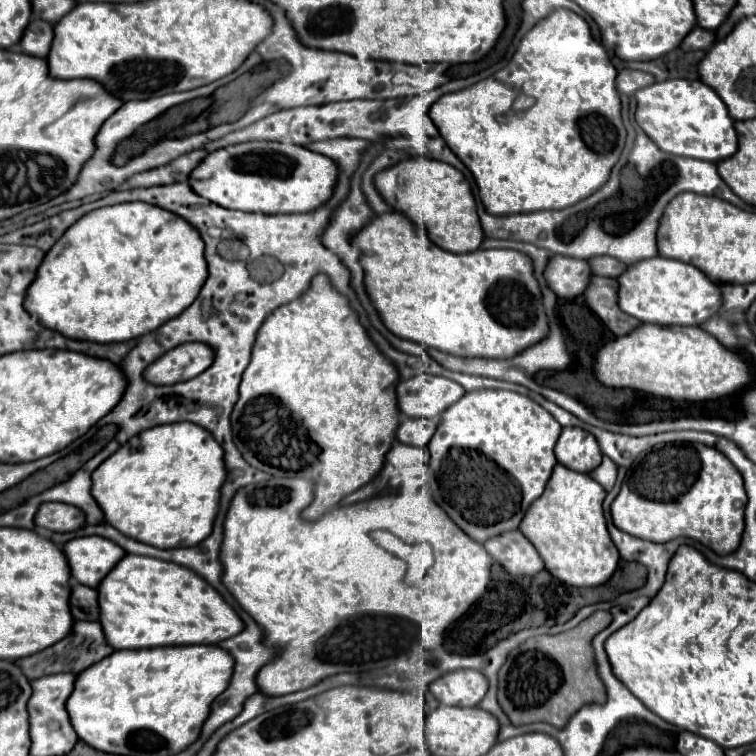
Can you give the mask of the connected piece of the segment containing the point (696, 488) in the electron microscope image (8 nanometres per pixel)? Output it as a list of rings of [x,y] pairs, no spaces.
[[[664,443],[650,451],[644,451],[622,483],[618,497],[612,503],[614,525],[630,535],[642,537],[654,543],[666,543],[676,537],[698,539],[702,545],[714,549],[720,555],[738,549],[744,531],[744,509],[746,509],[744,479],[738,469],[716,449],[702,443]]]

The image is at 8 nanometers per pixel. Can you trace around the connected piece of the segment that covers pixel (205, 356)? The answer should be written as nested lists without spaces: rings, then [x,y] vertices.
[[[182,343],[146,369],[146,381],[154,385],[172,385],[188,381],[206,371],[214,361],[214,349],[206,343]]]

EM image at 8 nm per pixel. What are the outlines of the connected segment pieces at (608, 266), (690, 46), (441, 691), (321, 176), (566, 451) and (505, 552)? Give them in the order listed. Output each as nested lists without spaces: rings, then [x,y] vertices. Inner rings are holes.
[[[594,257],[590,259],[590,267],[594,275],[604,275],[604,277],[620,277],[622,271],[626,271],[626,265],[620,267],[620,261],[612,257]]]
[[[694,27],[690,31],[690,35],[682,41],[680,49],[682,51],[696,51],[696,49],[708,49],[716,43],[716,33],[702,29],[702,27]]]
[[[458,669],[436,679],[430,685],[430,691],[442,705],[474,707],[484,699],[488,691],[488,681],[480,671]]]
[[[250,141],[212,151],[190,175],[190,187],[208,201],[250,213],[308,213],[324,205],[338,183],[340,167],[304,145]]]
[[[564,427],[556,443],[556,459],[572,471],[590,473],[600,465],[602,453],[592,433],[578,427]]]
[[[520,529],[492,537],[484,543],[484,547],[510,575],[536,575],[544,569],[544,561],[536,547],[522,535]]]

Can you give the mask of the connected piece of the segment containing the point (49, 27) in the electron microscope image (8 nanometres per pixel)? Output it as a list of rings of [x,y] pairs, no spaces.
[[[34,19],[34,21],[30,21],[30,25],[24,31],[20,47],[28,55],[48,57],[52,39],[54,39],[54,25],[48,21],[42,21],[42,19]]]

